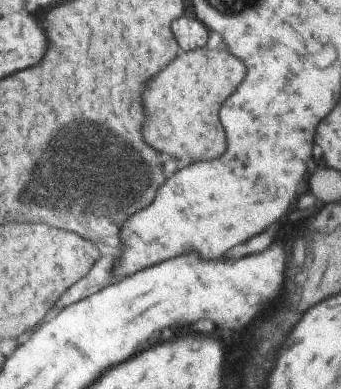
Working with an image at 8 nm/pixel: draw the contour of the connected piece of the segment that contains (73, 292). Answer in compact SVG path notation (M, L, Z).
M104 257L104 259L100 259L94 265L94 269L82 281L78 281L74 287L70 287L62 295L62 299L58 301L58 309L64 311L66 307L70 307L74 303L80 303L80 301L84 301L84 299L88 299L88 297L104 291L112 283L116 283L114 277L112 277L112 267L116 265L116 261L118 261L116 257Z

